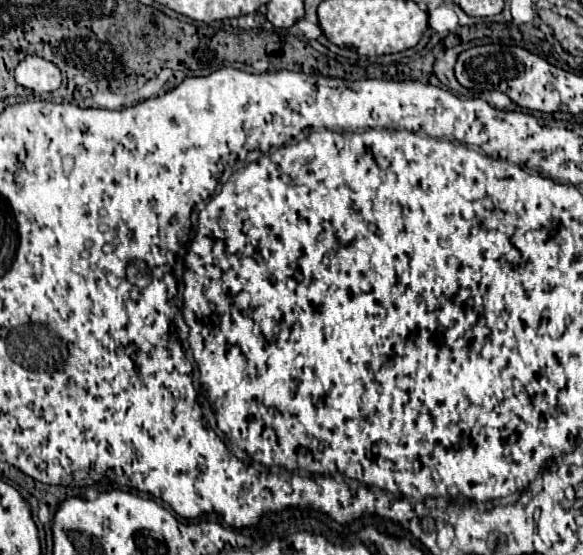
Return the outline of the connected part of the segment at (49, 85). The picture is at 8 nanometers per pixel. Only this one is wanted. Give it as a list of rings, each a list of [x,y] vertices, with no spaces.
[[[26,57],[16,67],[16,83],[36,93],[50,93],[60,87],[62,75],[60,69],[50,61],[42,61],[40,57]]]

